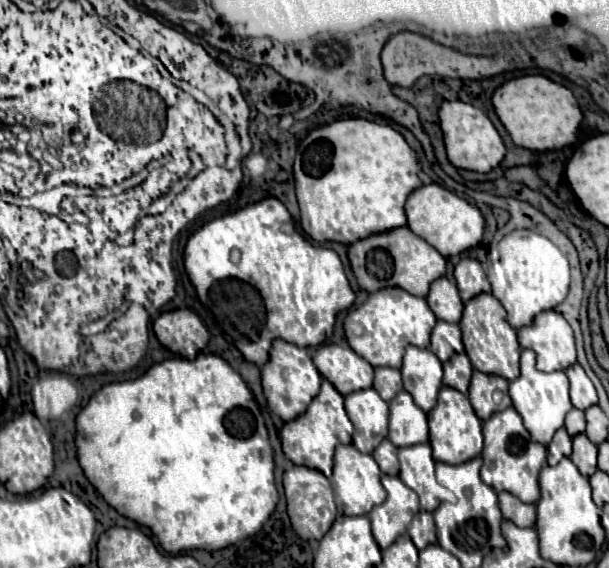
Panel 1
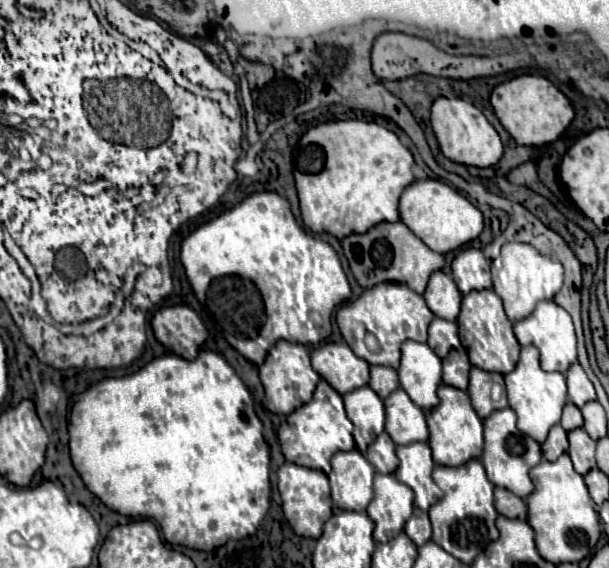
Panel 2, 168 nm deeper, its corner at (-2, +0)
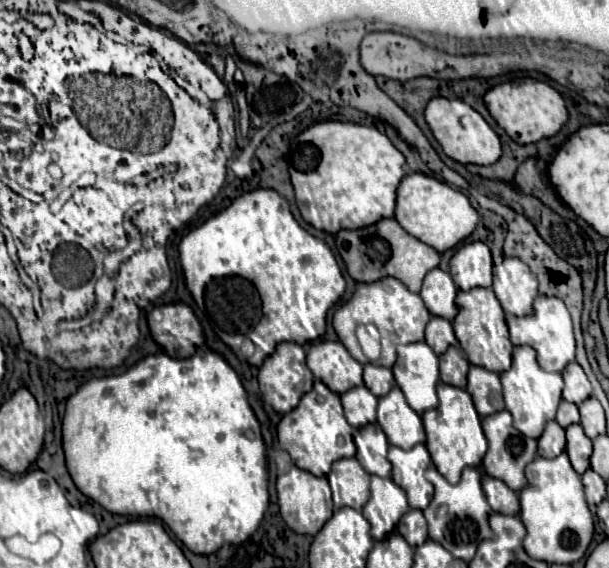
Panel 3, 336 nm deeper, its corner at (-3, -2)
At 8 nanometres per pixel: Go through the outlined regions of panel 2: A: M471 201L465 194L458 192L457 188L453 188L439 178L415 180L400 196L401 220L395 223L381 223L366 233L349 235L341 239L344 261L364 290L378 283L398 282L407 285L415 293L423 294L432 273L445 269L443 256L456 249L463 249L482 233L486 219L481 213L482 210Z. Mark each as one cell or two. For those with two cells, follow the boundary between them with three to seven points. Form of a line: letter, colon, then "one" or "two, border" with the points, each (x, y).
A: two, border (401, 219), (429, 248), (442, 256)

